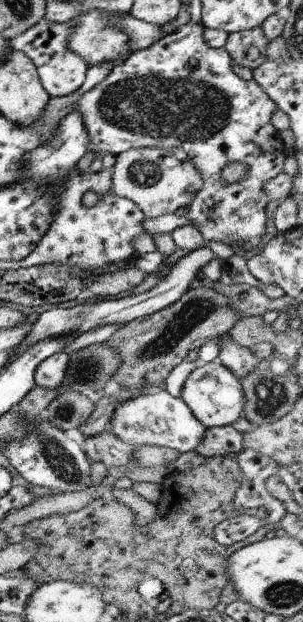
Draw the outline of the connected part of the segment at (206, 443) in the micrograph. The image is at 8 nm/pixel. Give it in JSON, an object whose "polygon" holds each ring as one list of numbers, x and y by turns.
{"polygon":[[230,425,210,427,195,451,205,458,235,456,243,449,242,434]]}

